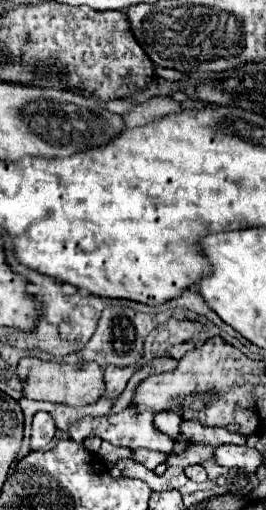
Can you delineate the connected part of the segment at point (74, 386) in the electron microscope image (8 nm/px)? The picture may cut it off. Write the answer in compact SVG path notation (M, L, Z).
M25 358L19 362L19 376L23 378L23 396L31 400L49 400L49 402L63 402L69 406L83 406L97 402L105 392L103 370L95 362L67 364L67 362L53 362L53 360L43 362L39 358Z

